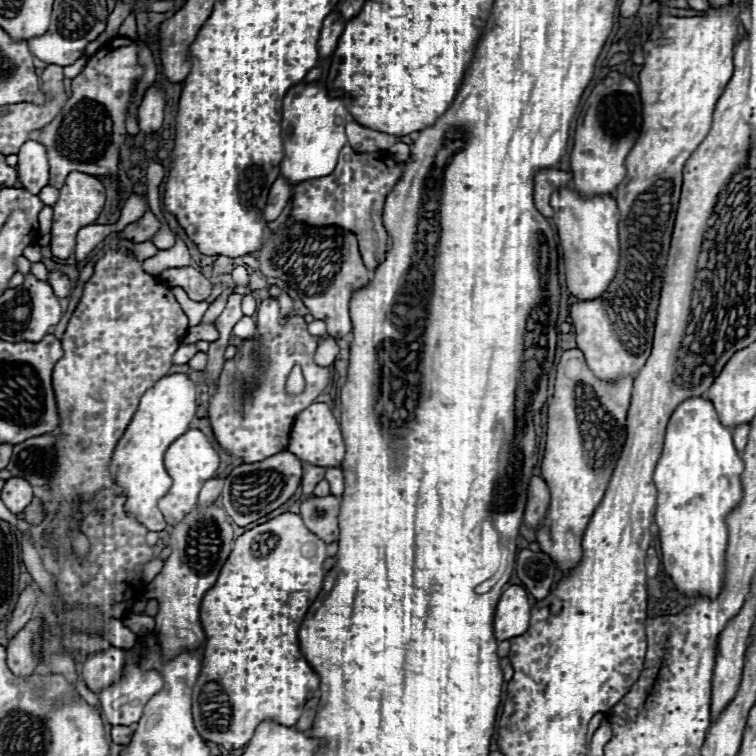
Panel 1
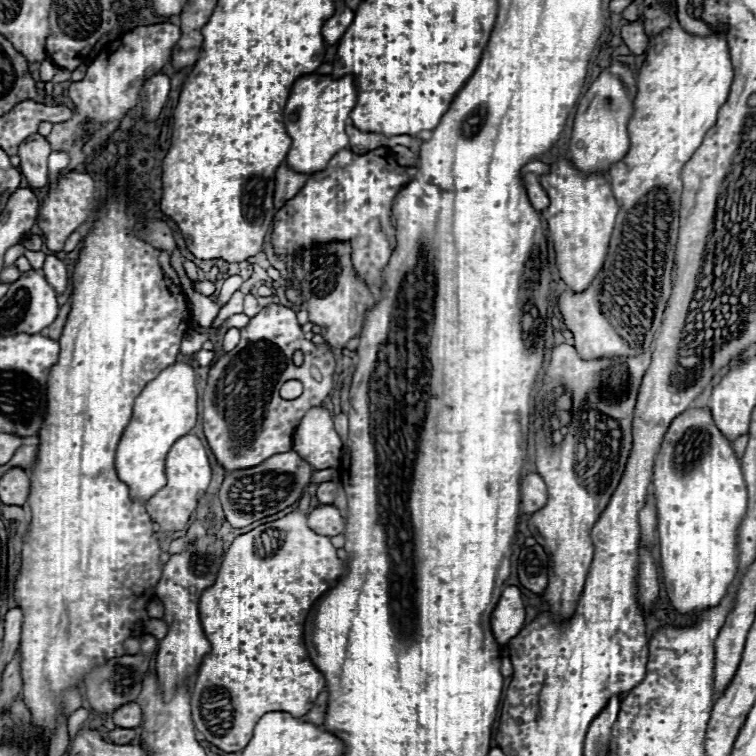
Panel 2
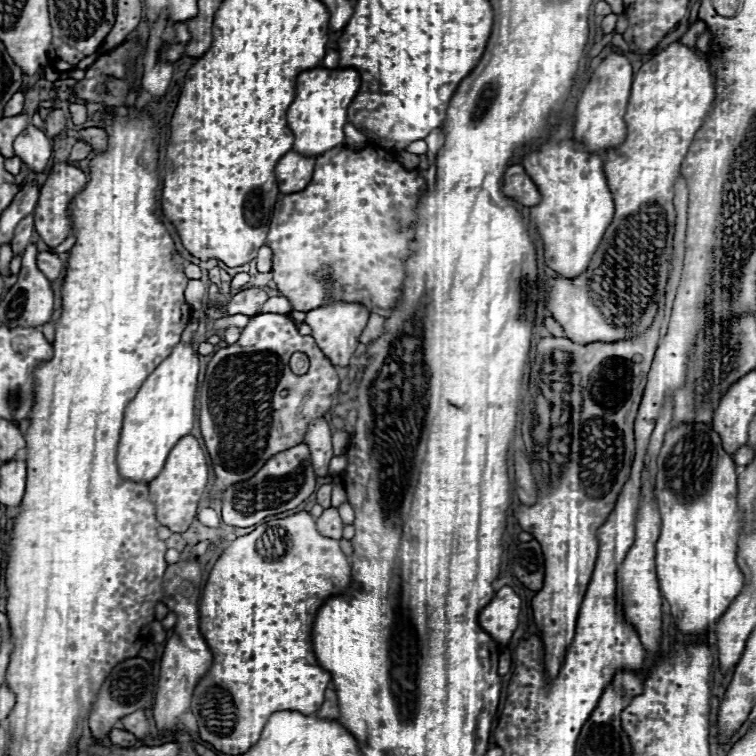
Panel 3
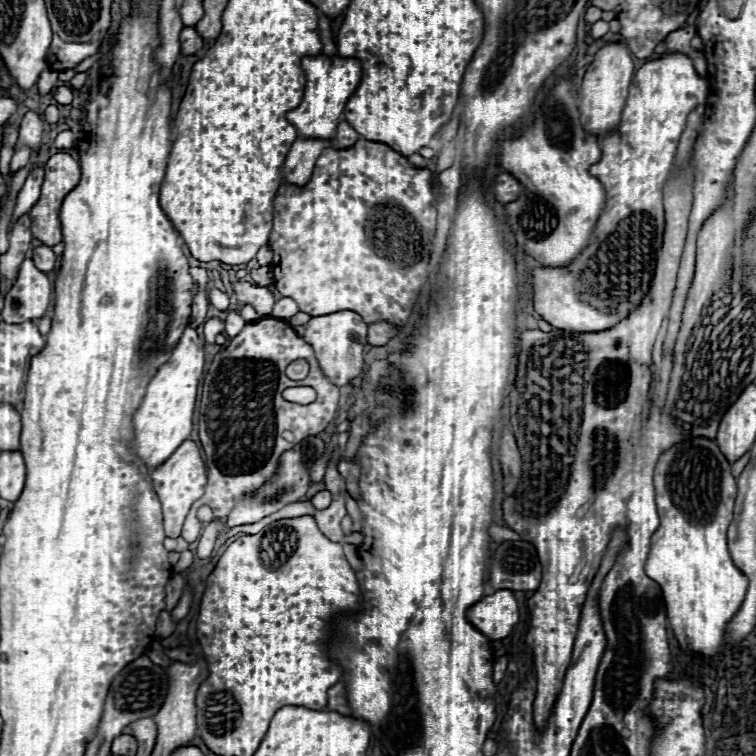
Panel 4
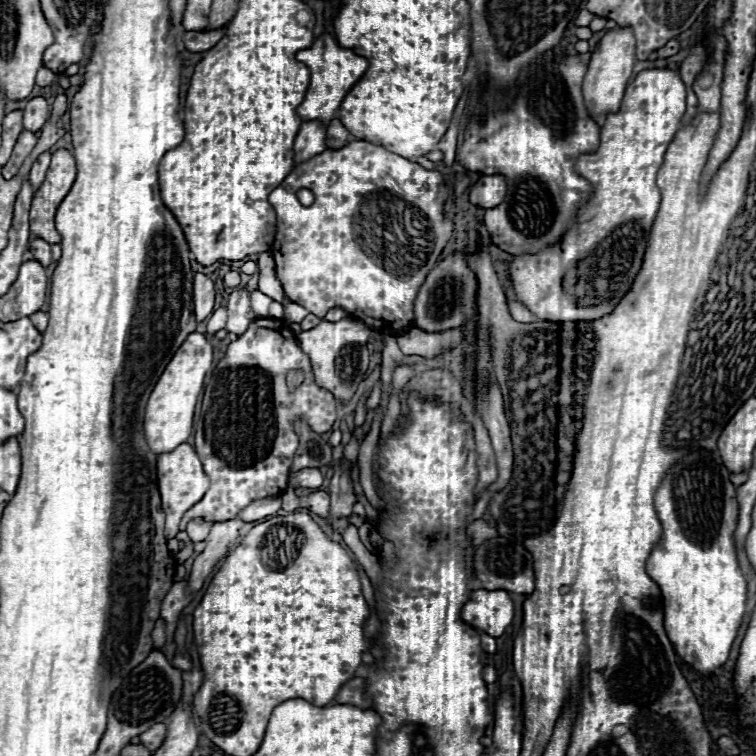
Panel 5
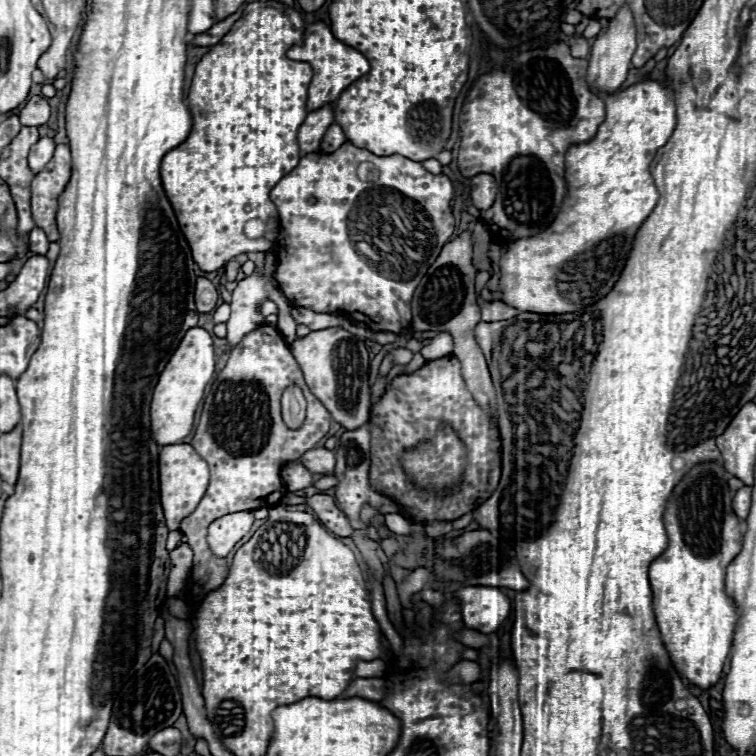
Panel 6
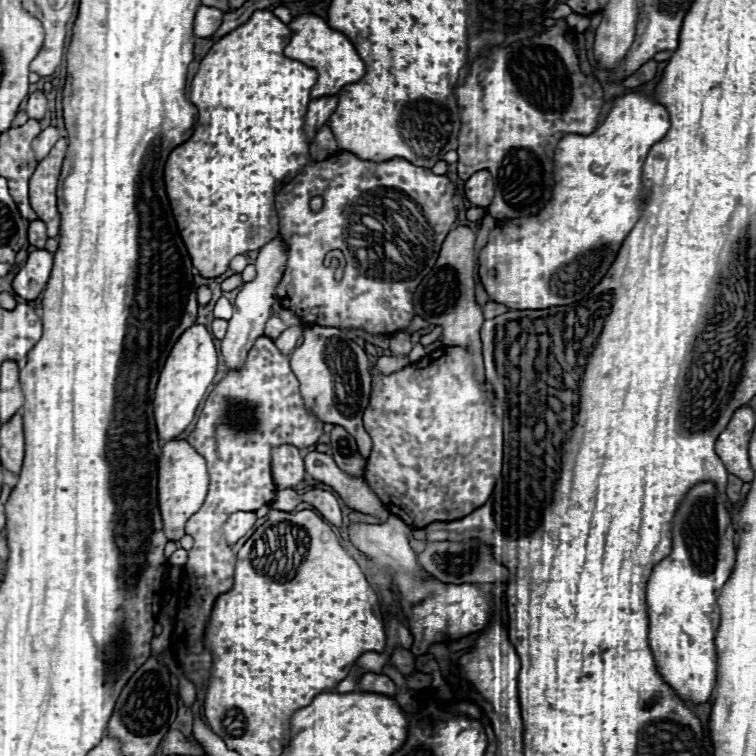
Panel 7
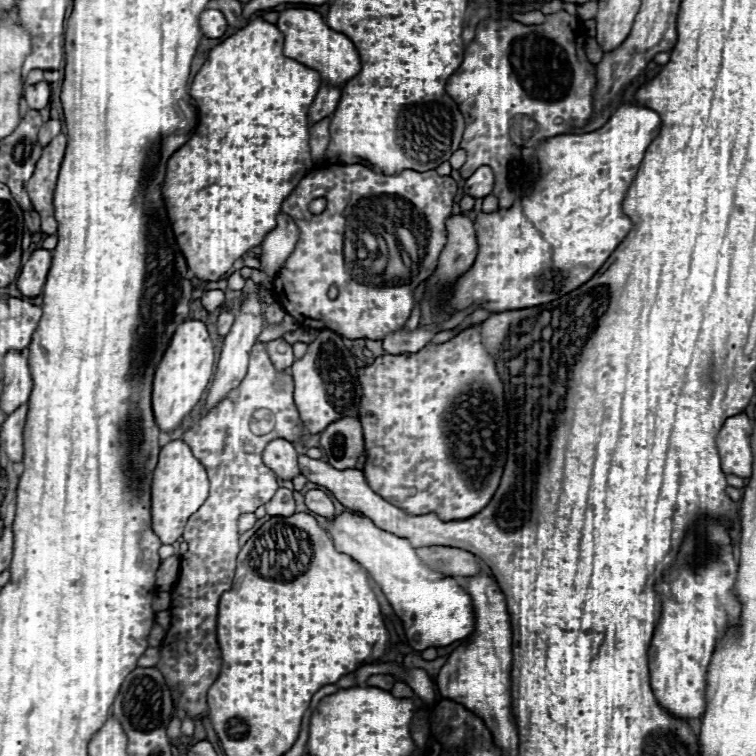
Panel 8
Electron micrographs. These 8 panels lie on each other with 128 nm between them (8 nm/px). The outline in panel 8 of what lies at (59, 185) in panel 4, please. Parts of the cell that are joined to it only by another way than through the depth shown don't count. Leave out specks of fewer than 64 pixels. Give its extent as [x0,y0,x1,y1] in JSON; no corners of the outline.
[26,134,66,234]

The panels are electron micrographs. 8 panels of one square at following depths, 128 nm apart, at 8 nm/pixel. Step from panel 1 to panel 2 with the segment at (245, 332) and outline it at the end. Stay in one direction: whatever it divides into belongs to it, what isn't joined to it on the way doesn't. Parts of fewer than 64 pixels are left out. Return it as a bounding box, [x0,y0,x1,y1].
[218,314,250,334]

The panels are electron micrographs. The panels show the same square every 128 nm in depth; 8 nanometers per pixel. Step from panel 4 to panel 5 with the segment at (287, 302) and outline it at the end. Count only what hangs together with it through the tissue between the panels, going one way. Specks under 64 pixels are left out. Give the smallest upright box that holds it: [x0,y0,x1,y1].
[284,302,310,324]

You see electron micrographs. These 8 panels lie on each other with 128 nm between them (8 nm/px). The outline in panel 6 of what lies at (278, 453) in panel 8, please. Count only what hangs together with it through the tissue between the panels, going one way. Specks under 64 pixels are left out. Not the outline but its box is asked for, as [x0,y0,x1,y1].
[282,462,314,492]

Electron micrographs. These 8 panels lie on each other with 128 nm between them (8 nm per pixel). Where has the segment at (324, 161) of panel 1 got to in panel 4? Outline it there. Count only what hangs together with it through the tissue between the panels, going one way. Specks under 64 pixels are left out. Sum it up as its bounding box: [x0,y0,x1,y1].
[286,54,362,140]

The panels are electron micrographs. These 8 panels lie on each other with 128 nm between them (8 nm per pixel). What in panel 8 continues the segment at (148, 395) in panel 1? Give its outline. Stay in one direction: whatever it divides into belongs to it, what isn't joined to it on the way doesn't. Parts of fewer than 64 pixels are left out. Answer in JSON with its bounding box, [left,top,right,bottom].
[152,320,214,432]

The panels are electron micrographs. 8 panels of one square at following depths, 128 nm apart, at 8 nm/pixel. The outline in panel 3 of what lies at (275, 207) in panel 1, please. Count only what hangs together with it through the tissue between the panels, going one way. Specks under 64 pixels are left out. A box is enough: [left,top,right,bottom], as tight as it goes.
[276,154,314,194]

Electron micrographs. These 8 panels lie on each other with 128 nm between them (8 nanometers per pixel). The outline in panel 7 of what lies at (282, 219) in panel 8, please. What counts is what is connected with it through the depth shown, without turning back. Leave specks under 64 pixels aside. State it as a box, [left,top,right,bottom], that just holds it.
[220,236,288,372]

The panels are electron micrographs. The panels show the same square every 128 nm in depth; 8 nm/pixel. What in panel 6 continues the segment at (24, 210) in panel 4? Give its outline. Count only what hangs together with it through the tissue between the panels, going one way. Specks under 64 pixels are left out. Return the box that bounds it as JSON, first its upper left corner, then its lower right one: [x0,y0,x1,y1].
[28,138,56,174]

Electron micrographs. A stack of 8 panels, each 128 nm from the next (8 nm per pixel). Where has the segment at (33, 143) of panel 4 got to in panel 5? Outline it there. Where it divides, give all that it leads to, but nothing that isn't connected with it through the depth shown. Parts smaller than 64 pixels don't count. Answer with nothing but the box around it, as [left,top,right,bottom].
[24,98,48,132]

